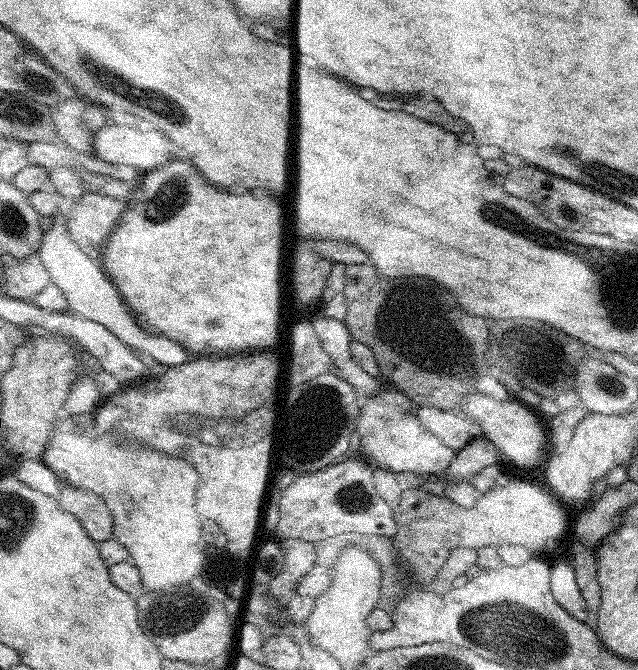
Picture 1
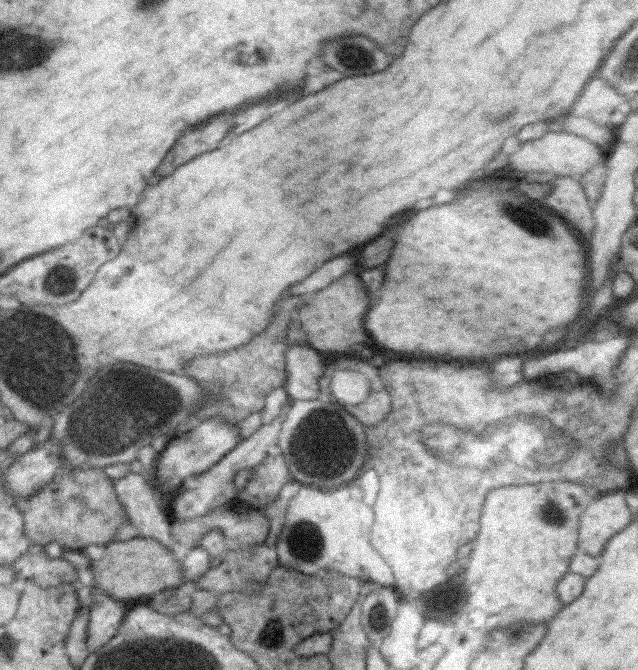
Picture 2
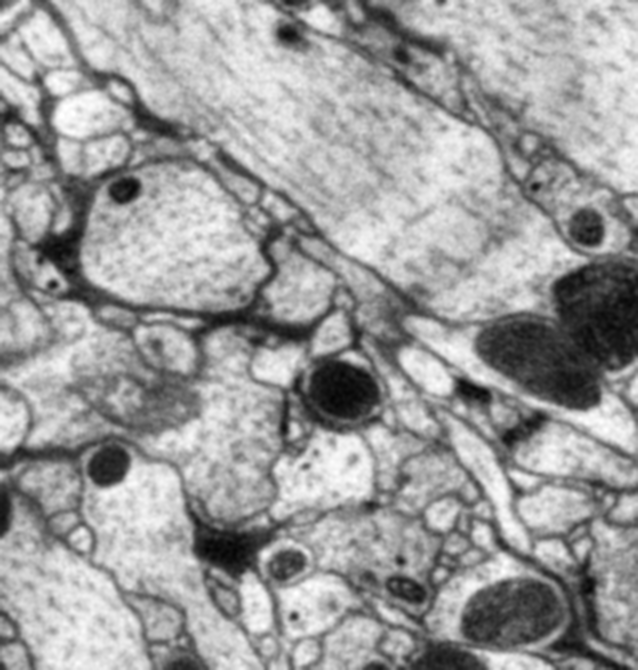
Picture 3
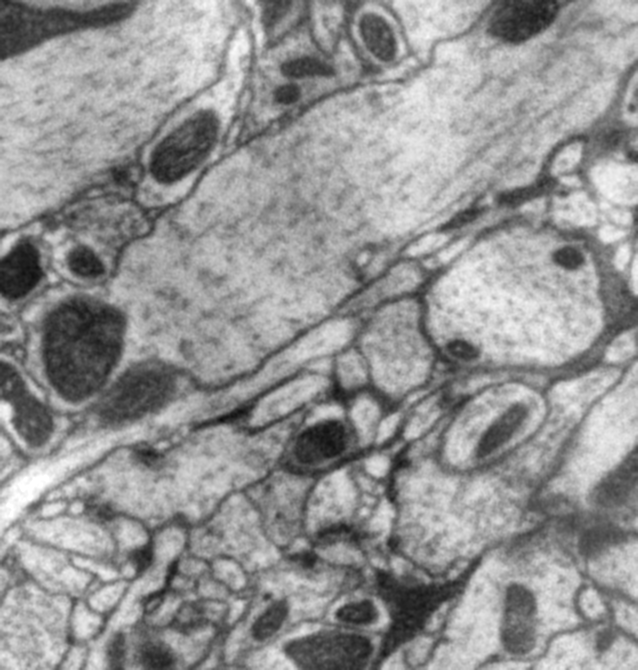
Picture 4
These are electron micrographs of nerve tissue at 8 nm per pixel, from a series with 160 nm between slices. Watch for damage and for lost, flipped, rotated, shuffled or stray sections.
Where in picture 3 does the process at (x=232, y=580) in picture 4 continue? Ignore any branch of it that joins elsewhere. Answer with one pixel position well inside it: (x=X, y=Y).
(x=439, y=518)

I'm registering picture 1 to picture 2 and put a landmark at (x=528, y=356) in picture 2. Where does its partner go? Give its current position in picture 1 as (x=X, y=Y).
(x=162, y=355)

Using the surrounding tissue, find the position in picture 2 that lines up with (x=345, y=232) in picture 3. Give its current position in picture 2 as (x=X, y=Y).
(x=294, y=284)

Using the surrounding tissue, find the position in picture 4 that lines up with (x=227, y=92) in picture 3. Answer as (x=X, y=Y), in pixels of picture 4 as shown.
(x=454, y=152)

